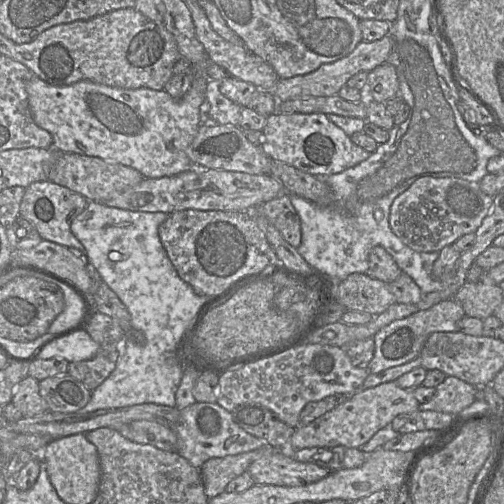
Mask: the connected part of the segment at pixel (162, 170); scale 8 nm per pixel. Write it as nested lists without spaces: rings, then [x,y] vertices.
[[[206,70],[203,75],[195,71],[190,89],[181,98],[173,98],[165,90],[153,90],[150,88],[123,89],[87,80],[79,81],[68,86],[55,86],[48,84],[37,76],[34,76],[30,81],[28,81],[26,84],[26,90],[28,93],[29,107],[32,117],[39,127],[48,131],[52,135],[53,148],[64,153],[77,153],[86,156],[98,157],[107,162],[119,163],[137,170],[146,179],[154,179],[174,176],[195,168],[188,157],[188,148],[197,135],[200,125],[204,122],[206,89],[209,80],[210,79],[208,78]]]

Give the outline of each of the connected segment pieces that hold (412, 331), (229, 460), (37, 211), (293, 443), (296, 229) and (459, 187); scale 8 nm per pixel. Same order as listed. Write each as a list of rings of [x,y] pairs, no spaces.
[[[447,299],[427,310],[419,311],[406,318],[391,322],[374,335],[374,356],[367,369],[370,373],[376,374],[419,357],[430,334],[458,331],[458,322],[465,315],[465,311],[458,301]]]
[[[266,445],[262,448],[240,453],[232,456],[225,456],[222,458],[211,458],[207,460],[200,468],[200,474],[204,485],[205,494],[210,498],[214,498],[217,495],[226,491],[226,487],[231,480],[237,476],[247,472],[248,467],[257,459],[262,457],[266,453]]]
[[[50,180],[38,181],[25,189],[20,205],[20,216],[28,220],[36,228],[42,239],[67,248],[76,248],[85,254],[84,246],[71,231],[71,223],[84,211],[88,202],[83,195]]]
[[[396,381],[359,390],[347,401],[337,405],[311,423],[299,425],[290,439],[290,447],[292,450],[335,446],[360,448],[376,432],[391,424],[398,415],[414,413],[419,410],[419,407],[420,404],[414,396],[414,389],[403,389]]]
[[[288,194],[264,203],[259,207],[259,213],[274,225],[286,242],[294,248],[299,247],[301,244],[300,218]]]
[[[421,177],[417,179],[406,191],[397,196],[391,206],[389,222],[394,234],[408,247],[418,252],[440,252],[445,246],[454,244],[461,236],[469,233],[476,233],[482,224],[483,219],[491,212],[493,206],[493,197],[482,192],[478,182],[470,182],[460,178],[446,177]]]

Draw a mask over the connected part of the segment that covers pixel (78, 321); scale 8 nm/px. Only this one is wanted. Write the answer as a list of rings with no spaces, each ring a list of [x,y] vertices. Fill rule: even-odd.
[[[63,283],[56,284],[63,291],[65,307],[51,323],[48,333],[64,335],[86,325],[90,317],[90,308],[79,293]]]

